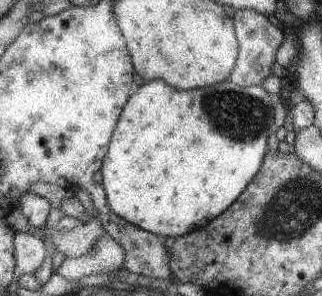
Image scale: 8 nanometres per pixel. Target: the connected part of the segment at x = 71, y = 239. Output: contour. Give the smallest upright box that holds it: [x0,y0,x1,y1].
[39,216,105,258]

